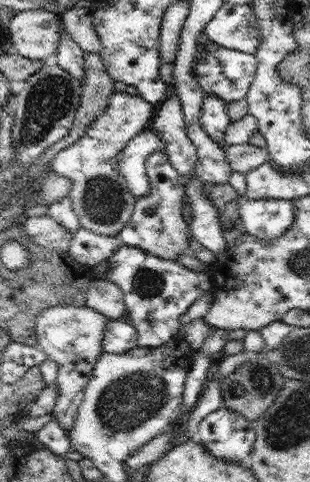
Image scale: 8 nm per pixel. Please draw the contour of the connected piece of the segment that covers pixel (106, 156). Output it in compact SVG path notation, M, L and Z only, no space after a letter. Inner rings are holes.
M115 91L106 104L104 113L98 116L87 132L70 147L59 151L49 169L72 181L69 198L81 227L98 235L118 236L132 217L137 196L129 188L118 167L119 153L136 135L149 128L157 105L140 96Z

